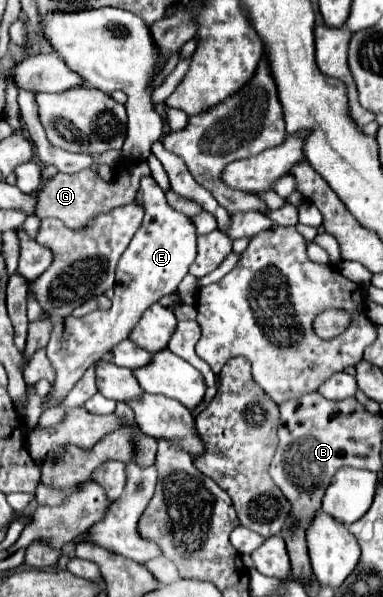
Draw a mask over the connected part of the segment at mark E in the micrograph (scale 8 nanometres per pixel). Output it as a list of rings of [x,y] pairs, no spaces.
[[[142,178],[134,198],[144,208],[144,220],[134,234],[128,250],[122,254],[115,273],[114,297],[110,310],[96,310],[82,318],[66,316],[60,318],[46,346],[48,360],[54,368],[54,382],[46,398],[42,398],[42,410],[56,408],[68,396],[70,388],[82,378],[86,368],[110,352],[120,340],[128,338],[134,324],[140,320],[146,308],[150,308],[160,296],[176,292],[182,278],[188,274],[196,258],[196,234],[188,216],[176,212],[168,202],[154,178]]]

